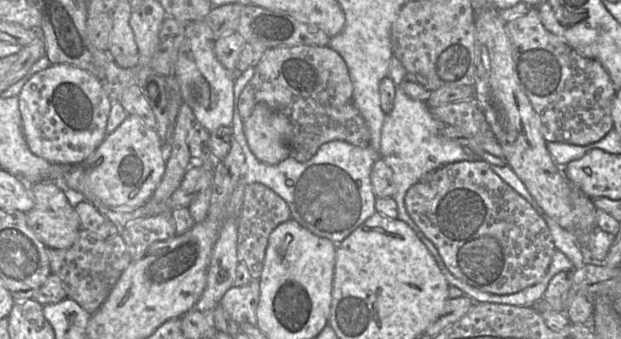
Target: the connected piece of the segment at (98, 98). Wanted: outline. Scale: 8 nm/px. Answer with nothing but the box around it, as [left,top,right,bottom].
[19,64,111,165]

